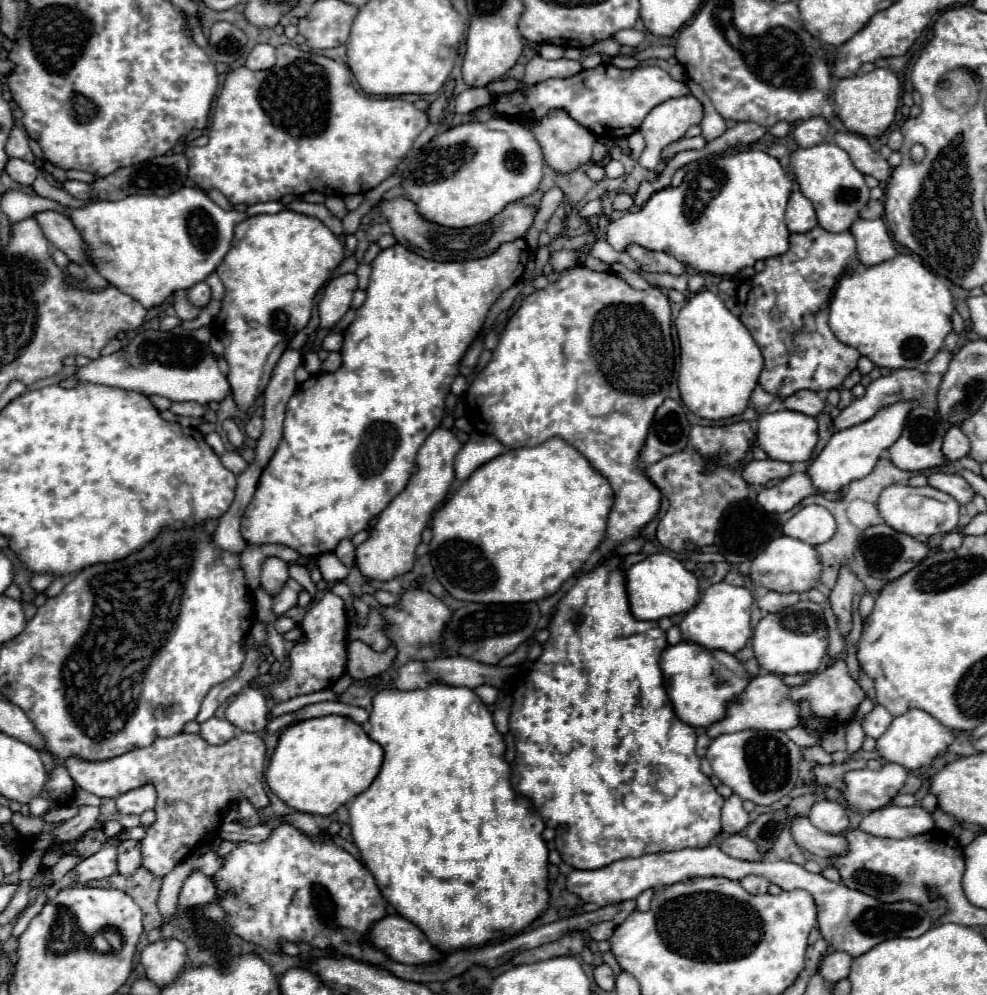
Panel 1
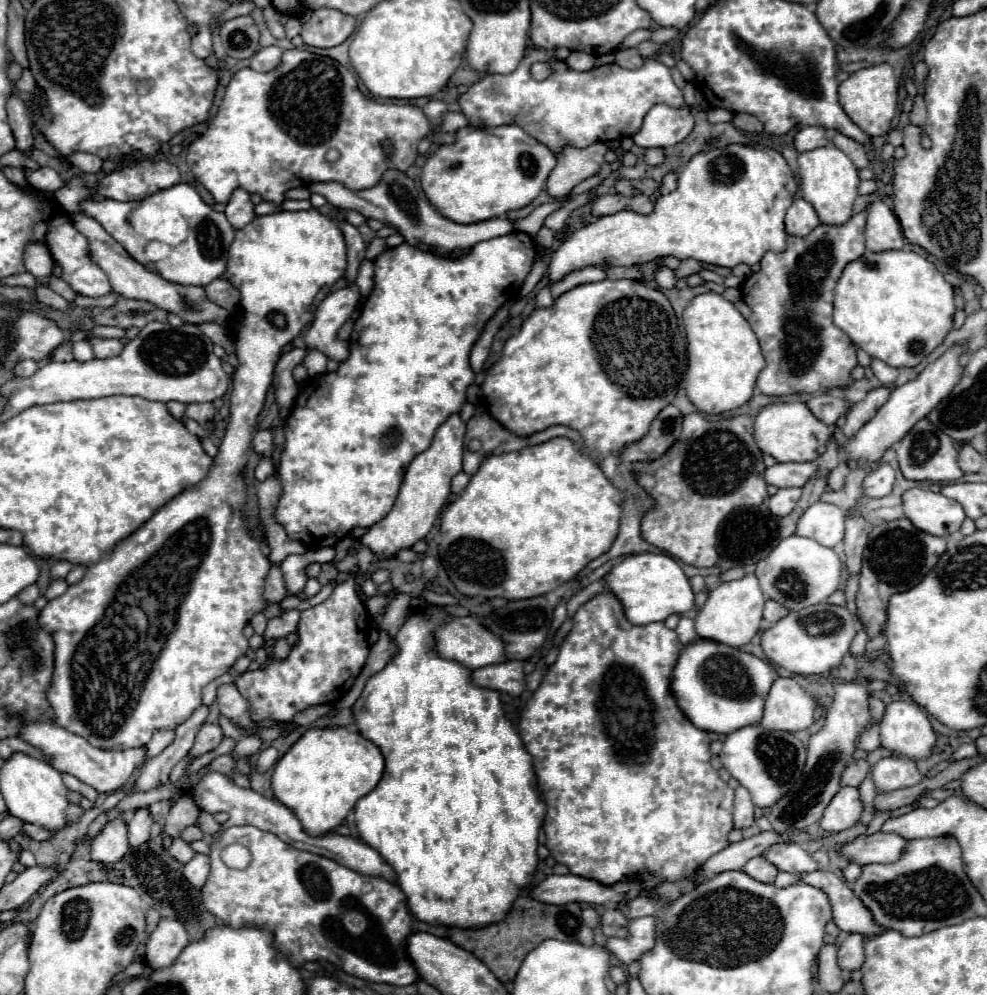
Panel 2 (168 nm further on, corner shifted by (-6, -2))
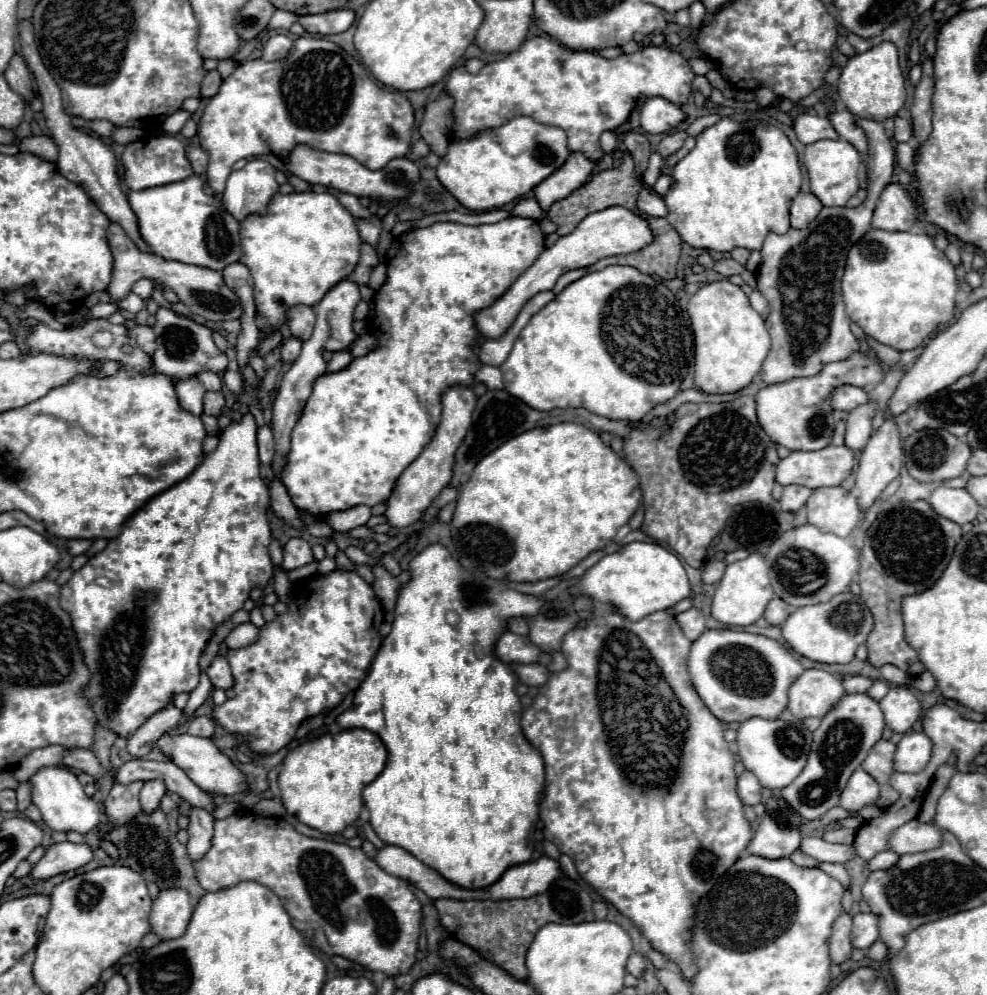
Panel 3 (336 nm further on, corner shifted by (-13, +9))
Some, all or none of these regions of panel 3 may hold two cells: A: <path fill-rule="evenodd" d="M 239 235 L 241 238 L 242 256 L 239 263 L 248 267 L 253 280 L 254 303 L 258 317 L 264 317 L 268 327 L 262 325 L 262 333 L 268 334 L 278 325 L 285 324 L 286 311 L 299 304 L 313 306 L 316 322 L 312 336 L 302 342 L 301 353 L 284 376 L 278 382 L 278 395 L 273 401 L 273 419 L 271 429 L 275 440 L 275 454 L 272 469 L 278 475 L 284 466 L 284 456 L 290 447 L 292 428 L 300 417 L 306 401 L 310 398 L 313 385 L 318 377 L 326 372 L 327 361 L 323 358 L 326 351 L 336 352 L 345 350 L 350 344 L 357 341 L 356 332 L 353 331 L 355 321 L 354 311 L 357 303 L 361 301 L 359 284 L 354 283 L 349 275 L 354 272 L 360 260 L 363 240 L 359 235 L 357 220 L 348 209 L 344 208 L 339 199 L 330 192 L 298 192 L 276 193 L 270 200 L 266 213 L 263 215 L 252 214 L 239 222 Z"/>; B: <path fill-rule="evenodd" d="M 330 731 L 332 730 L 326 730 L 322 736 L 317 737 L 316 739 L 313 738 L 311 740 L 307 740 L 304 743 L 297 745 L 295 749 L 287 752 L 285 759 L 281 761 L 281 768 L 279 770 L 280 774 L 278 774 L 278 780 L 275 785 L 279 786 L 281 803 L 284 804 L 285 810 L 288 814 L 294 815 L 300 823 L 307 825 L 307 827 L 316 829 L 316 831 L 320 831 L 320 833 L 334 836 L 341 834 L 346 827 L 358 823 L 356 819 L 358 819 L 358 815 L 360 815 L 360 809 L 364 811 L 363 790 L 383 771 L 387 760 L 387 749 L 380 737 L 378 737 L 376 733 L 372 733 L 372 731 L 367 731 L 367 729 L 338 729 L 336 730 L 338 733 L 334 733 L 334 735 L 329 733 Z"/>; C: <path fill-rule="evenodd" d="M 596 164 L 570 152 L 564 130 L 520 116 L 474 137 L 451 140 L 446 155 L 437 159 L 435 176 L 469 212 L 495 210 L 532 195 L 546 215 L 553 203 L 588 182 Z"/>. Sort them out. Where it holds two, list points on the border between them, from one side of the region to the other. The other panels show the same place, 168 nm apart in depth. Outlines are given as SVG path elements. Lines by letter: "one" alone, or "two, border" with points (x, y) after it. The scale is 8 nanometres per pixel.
A: two, border (348, 278), (340, 280), (312, 305)
B: one
C: two, border (571, 153), (558, 168), (532, 190), (532, 194)

